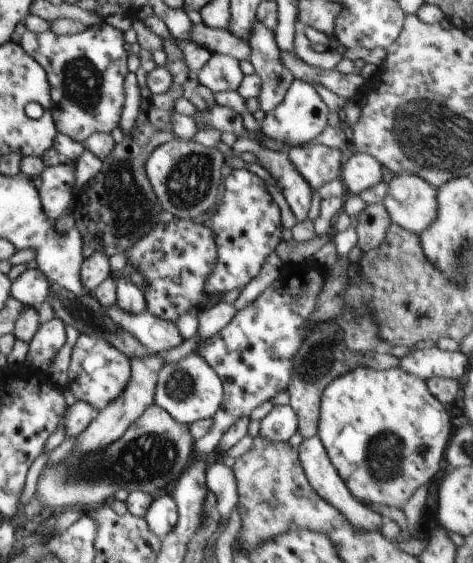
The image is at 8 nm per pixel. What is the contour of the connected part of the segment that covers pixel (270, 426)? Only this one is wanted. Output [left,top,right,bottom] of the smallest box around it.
[259,406,298,442]

